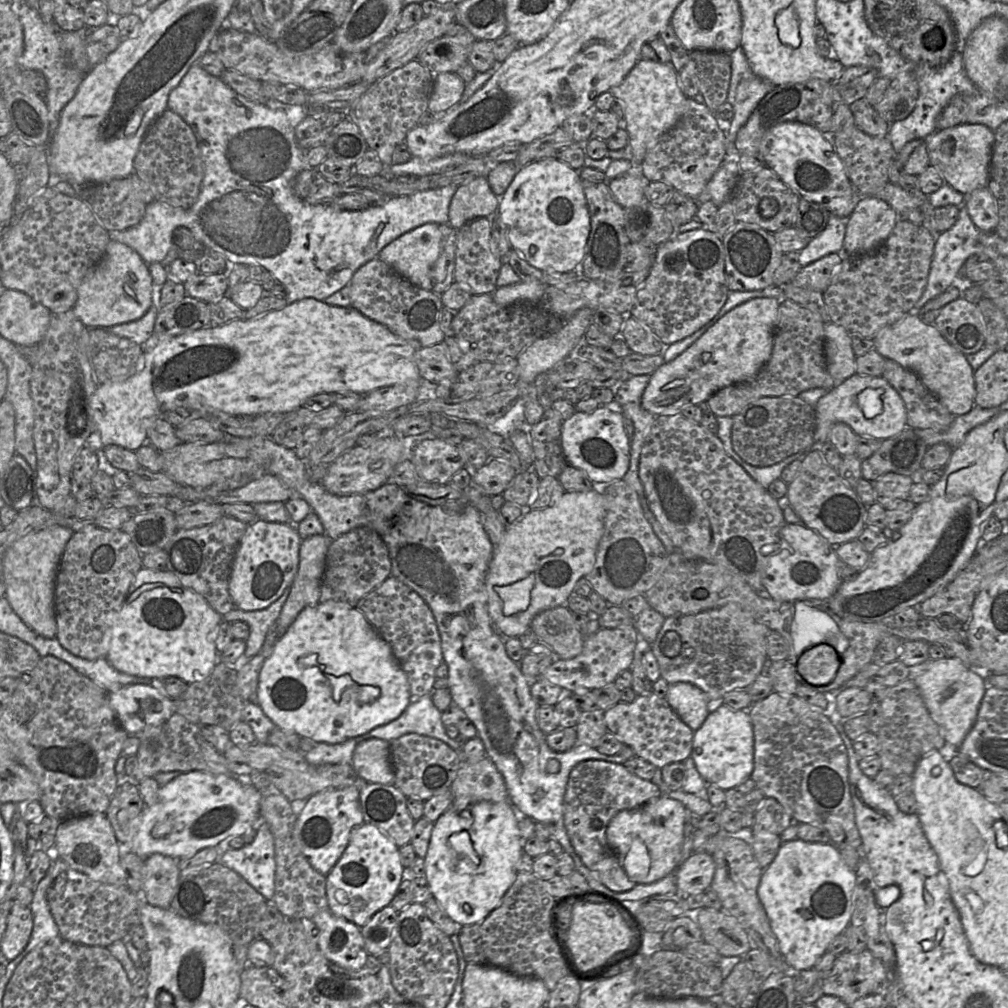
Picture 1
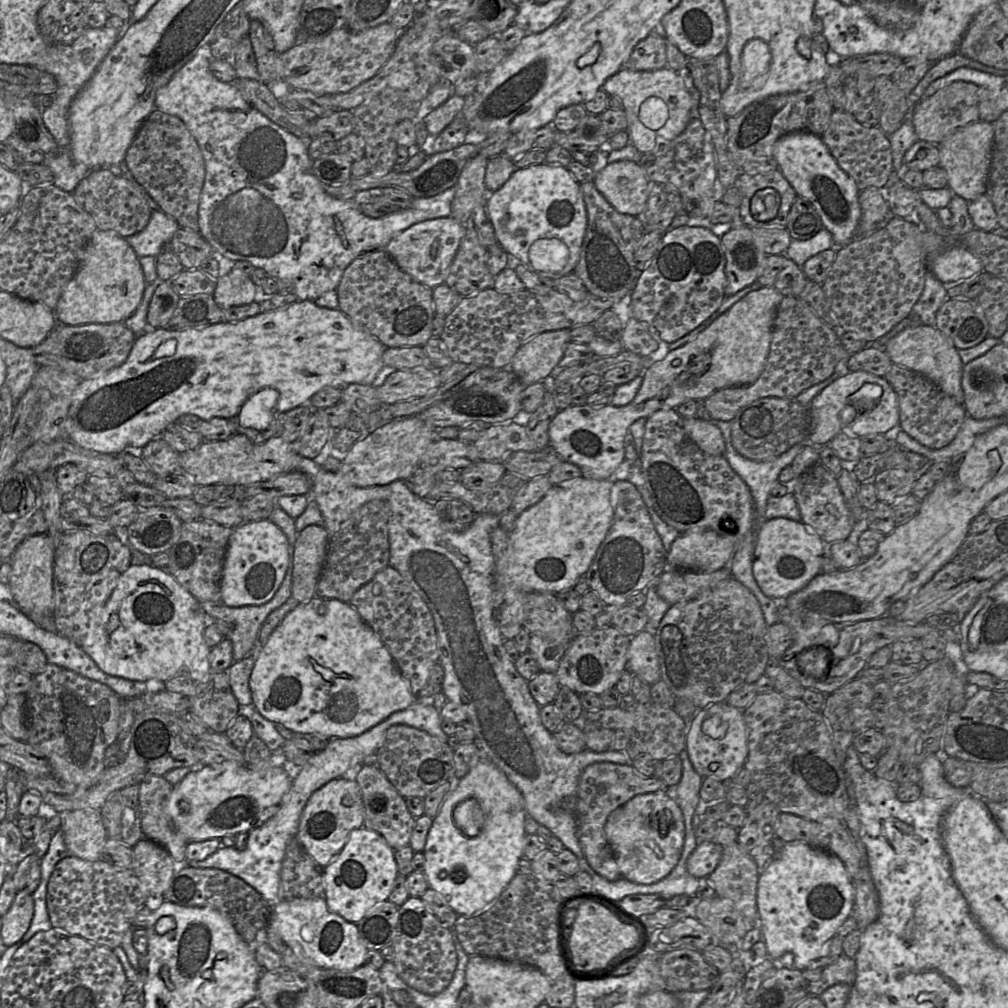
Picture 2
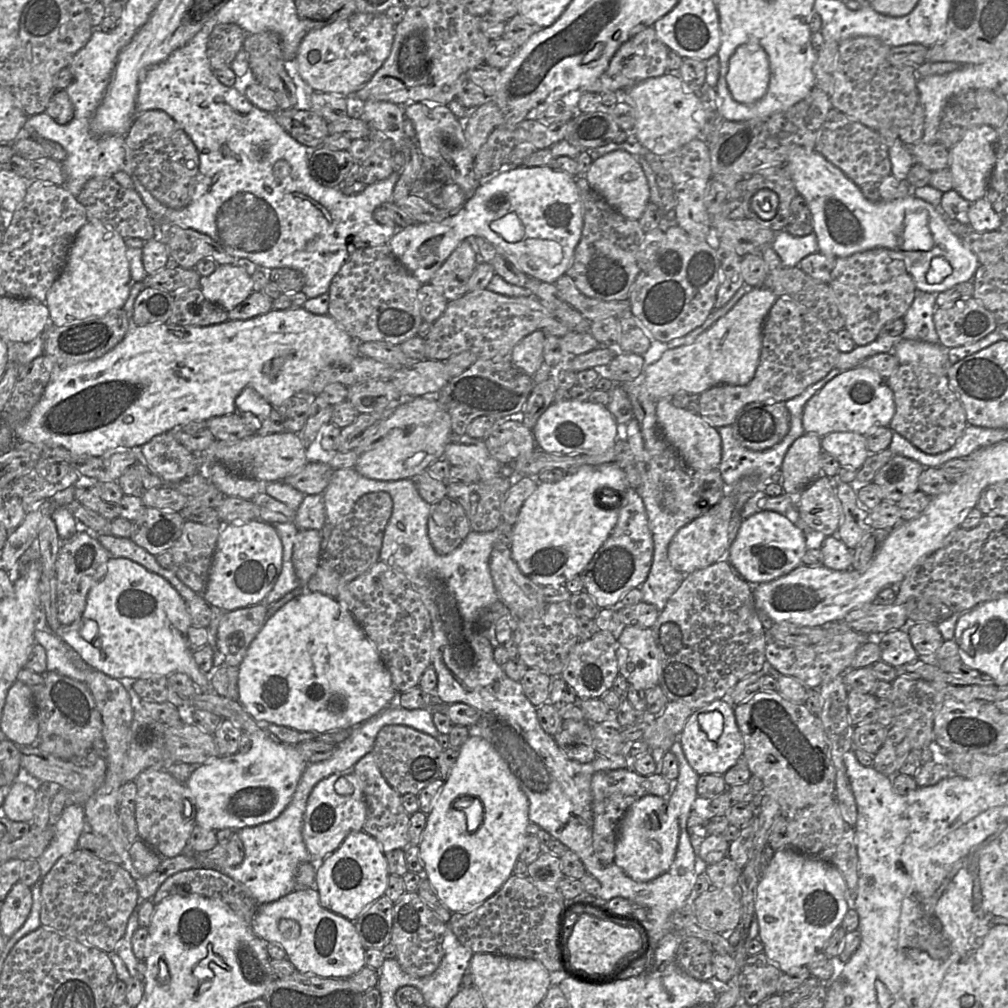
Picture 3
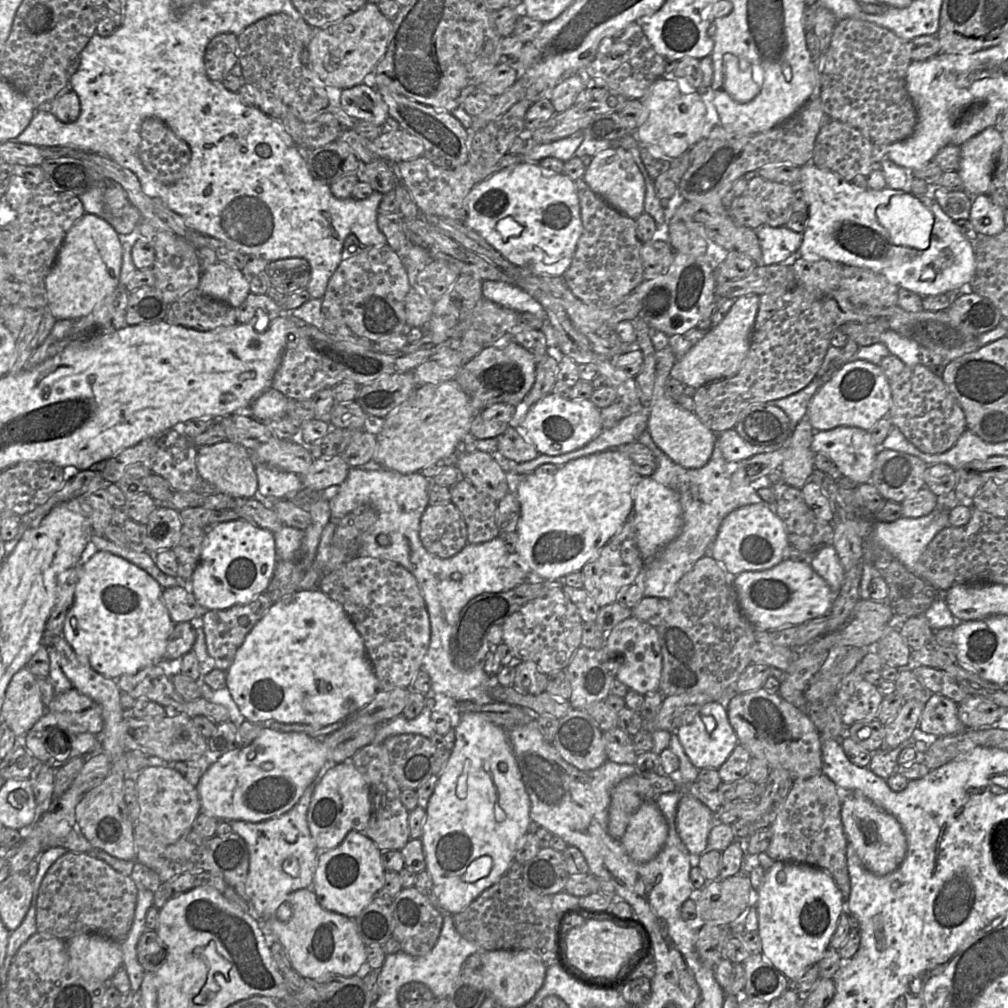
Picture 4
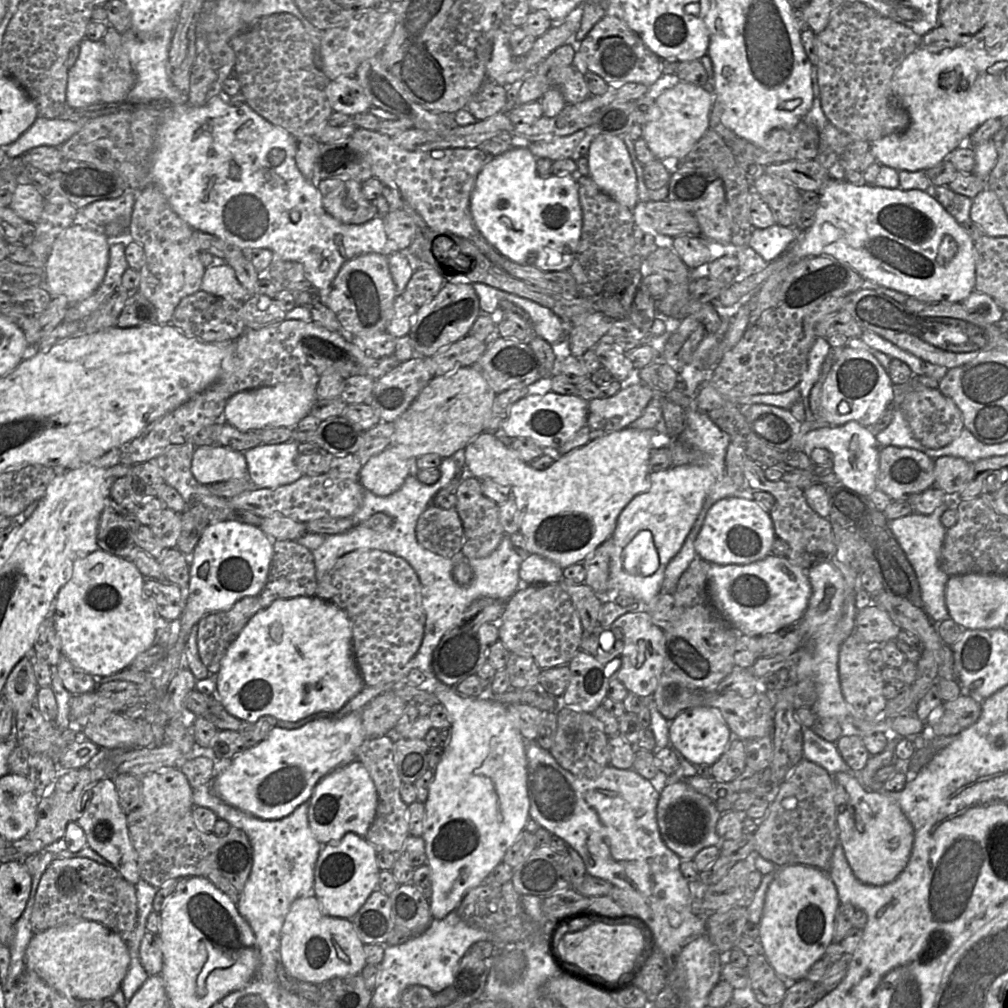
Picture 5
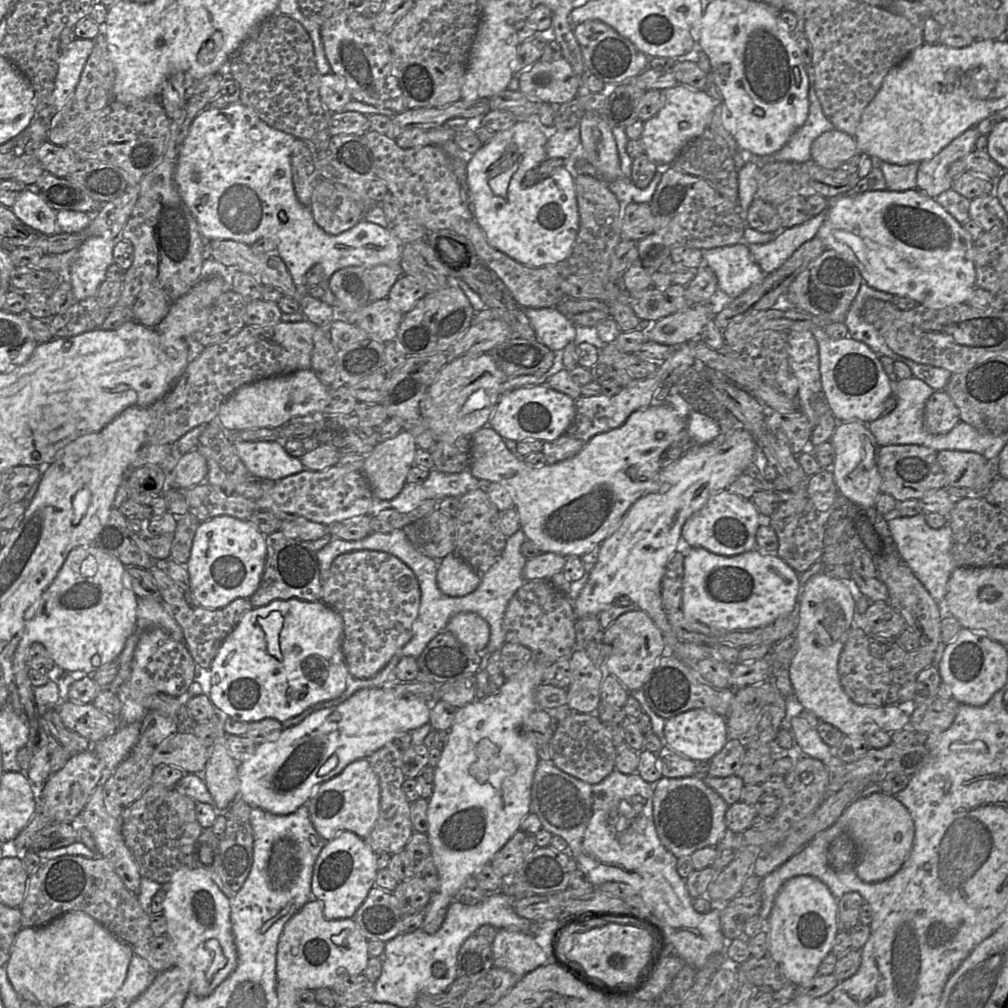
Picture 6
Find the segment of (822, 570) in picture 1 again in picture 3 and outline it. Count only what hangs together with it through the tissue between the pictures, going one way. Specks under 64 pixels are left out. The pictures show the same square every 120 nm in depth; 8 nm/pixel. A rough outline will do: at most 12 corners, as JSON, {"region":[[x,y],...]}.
{"region":[[785,515],[742,519],[726,560],[749,584],[800,566],[806,536]]}

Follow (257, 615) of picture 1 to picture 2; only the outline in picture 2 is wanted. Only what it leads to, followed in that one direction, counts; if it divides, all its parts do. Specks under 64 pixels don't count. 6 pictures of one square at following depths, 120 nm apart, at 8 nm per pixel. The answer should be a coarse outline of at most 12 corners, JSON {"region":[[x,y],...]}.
{"region":[[290,559],[279,589],[261,605],[203,601],[210,617],[233,624],[233,659],[251,651],[263,622],[291,597]]}

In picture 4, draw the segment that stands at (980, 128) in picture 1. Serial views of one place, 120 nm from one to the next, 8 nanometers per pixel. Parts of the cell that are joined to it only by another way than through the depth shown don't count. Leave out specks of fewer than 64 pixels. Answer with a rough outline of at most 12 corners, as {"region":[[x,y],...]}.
{"region":[[988,127],[963,143],[964,191],[987,194],[1002,146]]}

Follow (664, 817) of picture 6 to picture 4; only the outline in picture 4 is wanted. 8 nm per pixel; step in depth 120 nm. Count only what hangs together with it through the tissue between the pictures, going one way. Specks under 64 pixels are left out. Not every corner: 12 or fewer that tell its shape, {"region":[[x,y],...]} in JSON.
{"region":[[691,794],[676,829],[692,855],[707,849],[716,814]]}

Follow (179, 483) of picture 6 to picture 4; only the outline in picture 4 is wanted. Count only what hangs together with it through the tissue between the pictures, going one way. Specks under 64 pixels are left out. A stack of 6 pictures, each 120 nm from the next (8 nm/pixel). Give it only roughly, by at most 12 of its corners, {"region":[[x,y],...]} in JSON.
{"region":[[226,440],[199,447],[197,471],[220,493],[253,498],[250,450]]}

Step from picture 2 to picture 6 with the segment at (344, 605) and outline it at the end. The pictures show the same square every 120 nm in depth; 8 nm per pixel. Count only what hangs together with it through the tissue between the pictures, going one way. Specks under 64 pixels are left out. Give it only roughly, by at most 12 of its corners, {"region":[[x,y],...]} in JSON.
{"region":[[322,601],[253,607],[210,666],[230,718],[293,718],[350,675]]}

